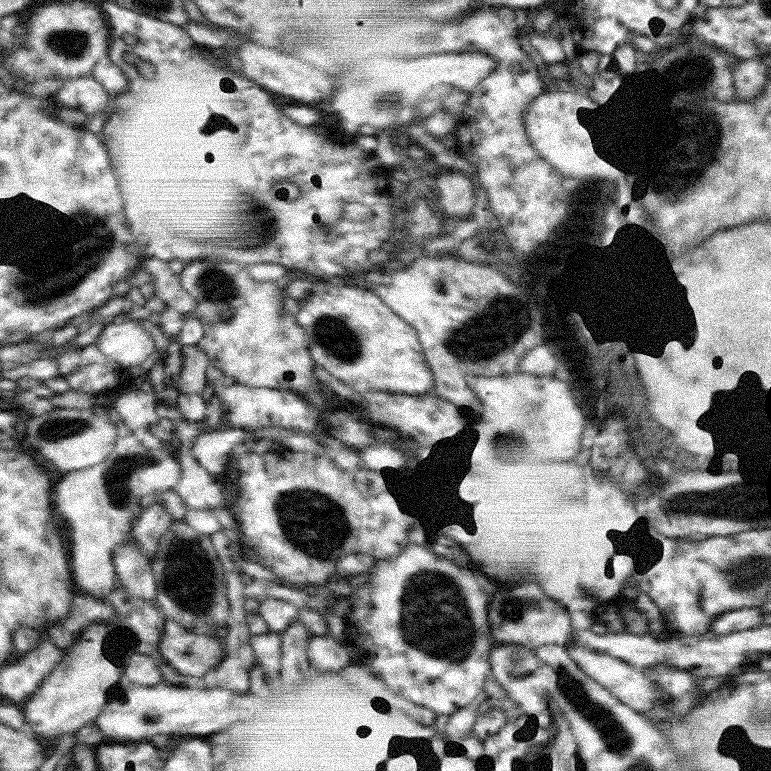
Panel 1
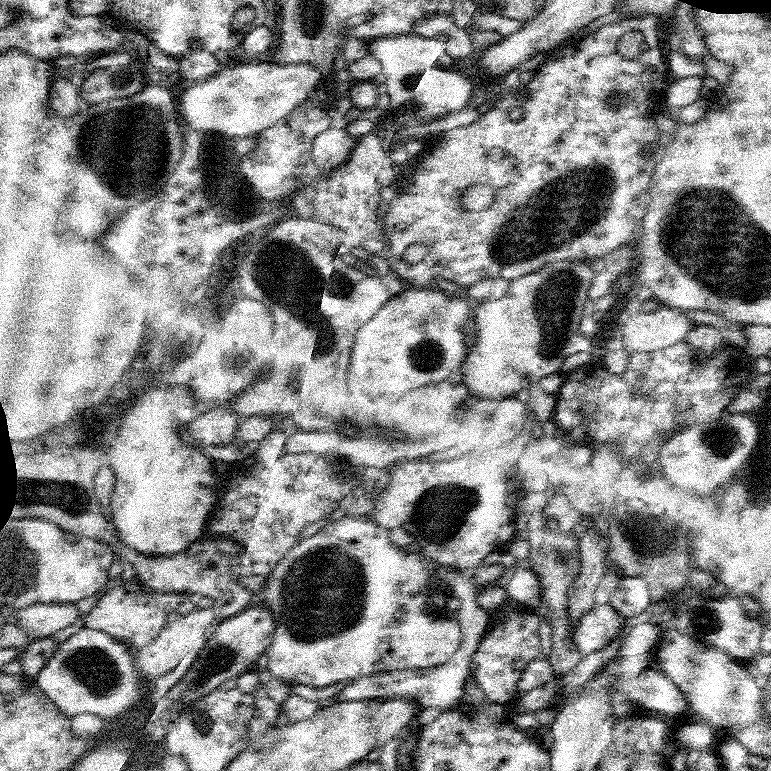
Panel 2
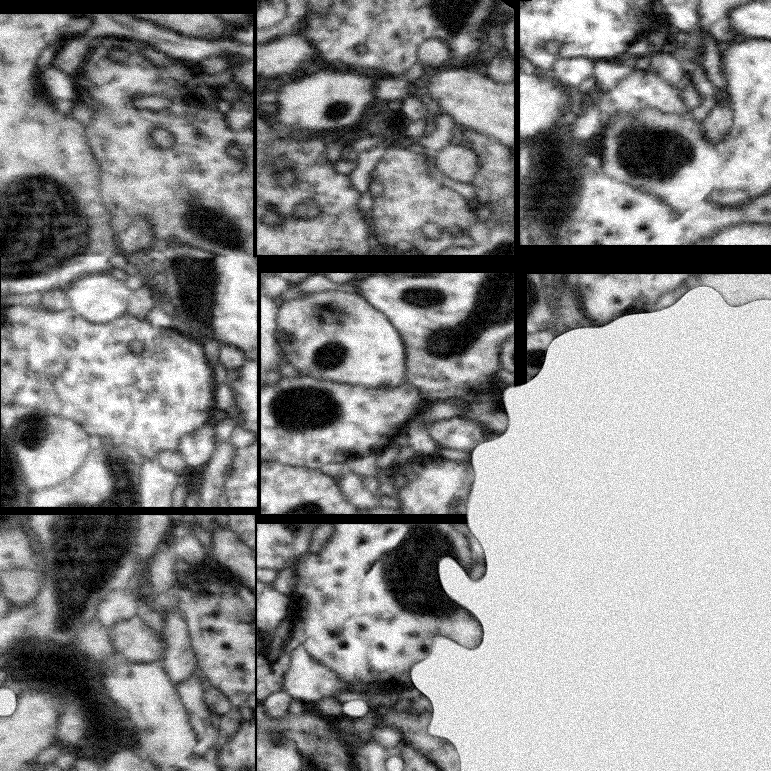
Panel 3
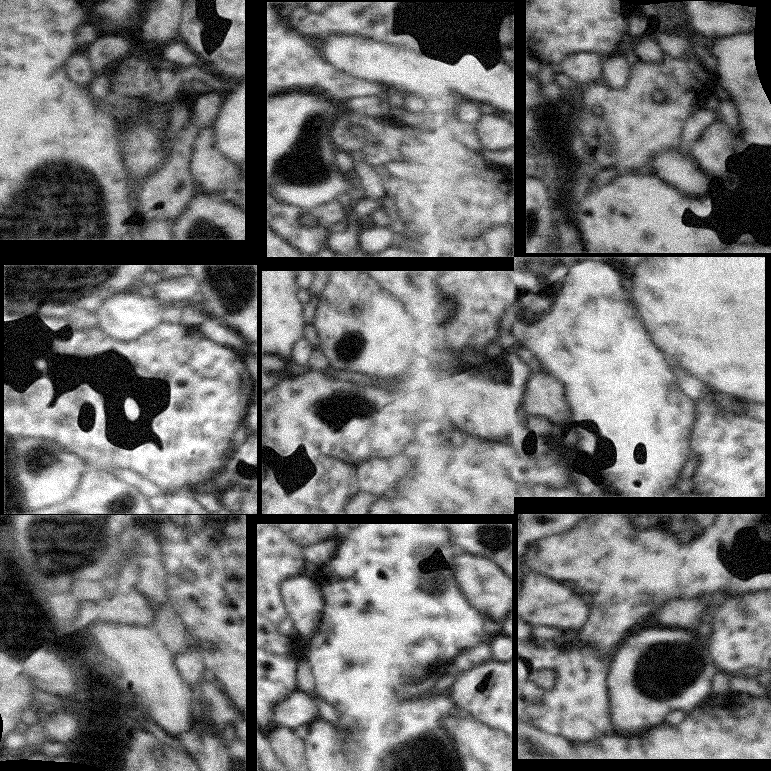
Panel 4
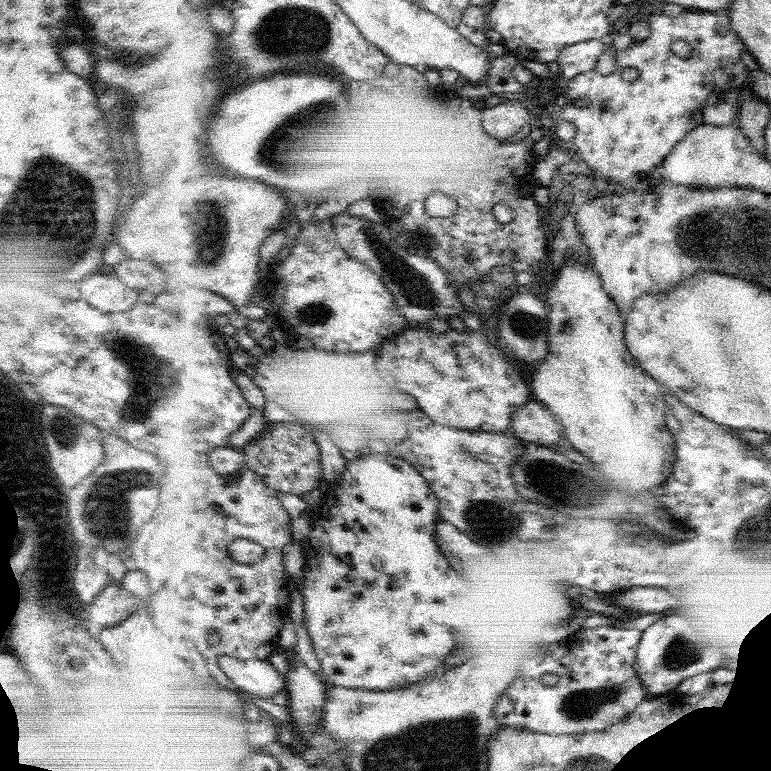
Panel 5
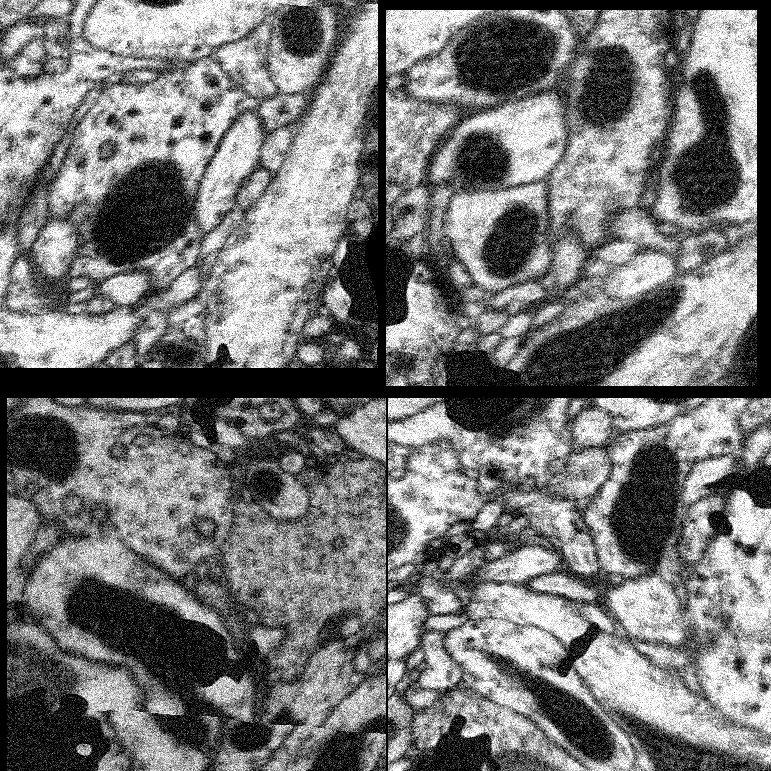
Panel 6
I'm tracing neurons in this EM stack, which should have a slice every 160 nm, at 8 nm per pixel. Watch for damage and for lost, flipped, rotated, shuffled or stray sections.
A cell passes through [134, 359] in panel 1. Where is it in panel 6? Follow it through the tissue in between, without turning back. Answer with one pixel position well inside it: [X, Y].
[648, 270]

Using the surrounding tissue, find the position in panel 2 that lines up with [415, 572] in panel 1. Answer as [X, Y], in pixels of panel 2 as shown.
[343, 561]

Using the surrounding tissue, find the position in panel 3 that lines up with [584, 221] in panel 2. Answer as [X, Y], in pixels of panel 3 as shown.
[165, 221]

